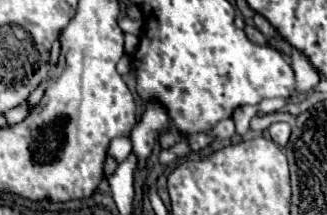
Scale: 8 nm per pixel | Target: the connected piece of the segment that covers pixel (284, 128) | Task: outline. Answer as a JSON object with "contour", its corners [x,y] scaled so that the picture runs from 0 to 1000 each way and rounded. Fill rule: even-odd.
{"contour":[[[841,567],[823,586],[823,623],[829,623],[841,670],[872,679],[884,660],[884,633],[890,633],[890,586],[878,567]]]}

